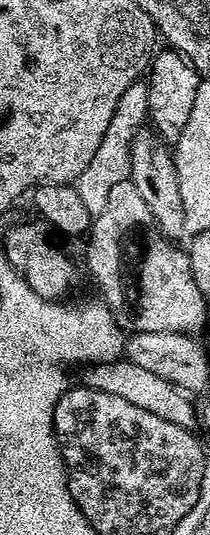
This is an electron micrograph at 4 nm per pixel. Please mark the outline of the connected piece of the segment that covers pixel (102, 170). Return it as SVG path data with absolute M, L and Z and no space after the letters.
M137 83L130 86L118 101L114 119L110 119L110 127L94 159L90 161L90 167L86 167L86 171L82 171L74 183L78 195L82 195L82 203L86 203L86 211L94 215L100 213L102 207L106 207L106 199L110 199L110 190L116 184L129 180L132 171L132 140L148 120L148 87L147 84Z

